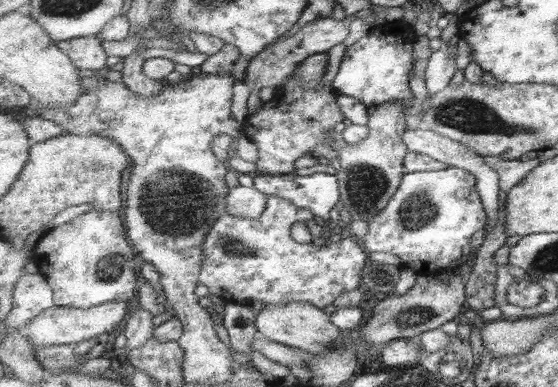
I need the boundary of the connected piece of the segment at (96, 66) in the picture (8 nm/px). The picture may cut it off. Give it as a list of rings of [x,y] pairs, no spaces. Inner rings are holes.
[[[96,36],[78,37],[57,42],[60,49],[69,54],[79,69],[106,72],[109,53],[106,53],[102,40]]]

